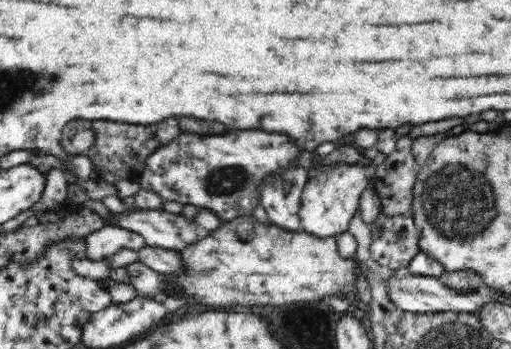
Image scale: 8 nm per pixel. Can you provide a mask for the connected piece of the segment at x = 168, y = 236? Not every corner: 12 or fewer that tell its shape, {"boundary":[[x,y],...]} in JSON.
{"boundary":[[165,209],[114,214],[147,246],[181,252],[201,239],[193,219]]}

